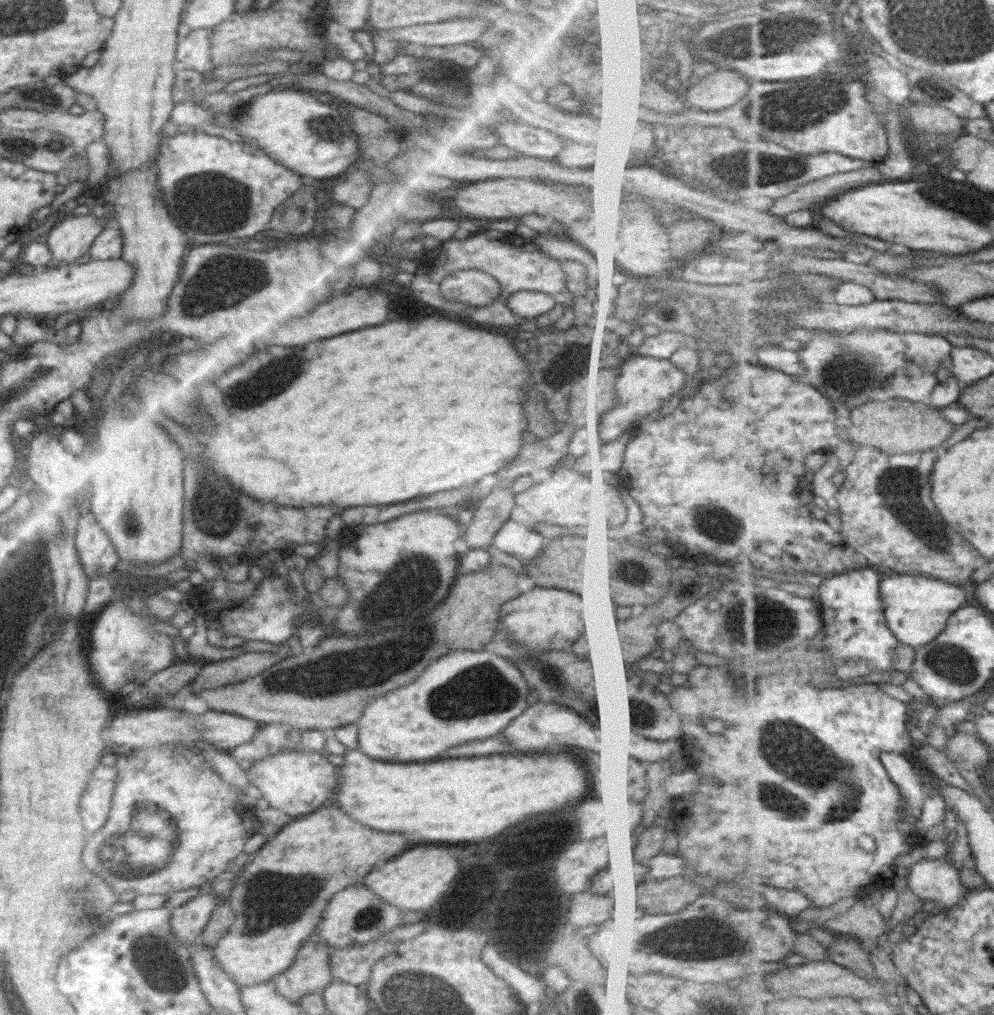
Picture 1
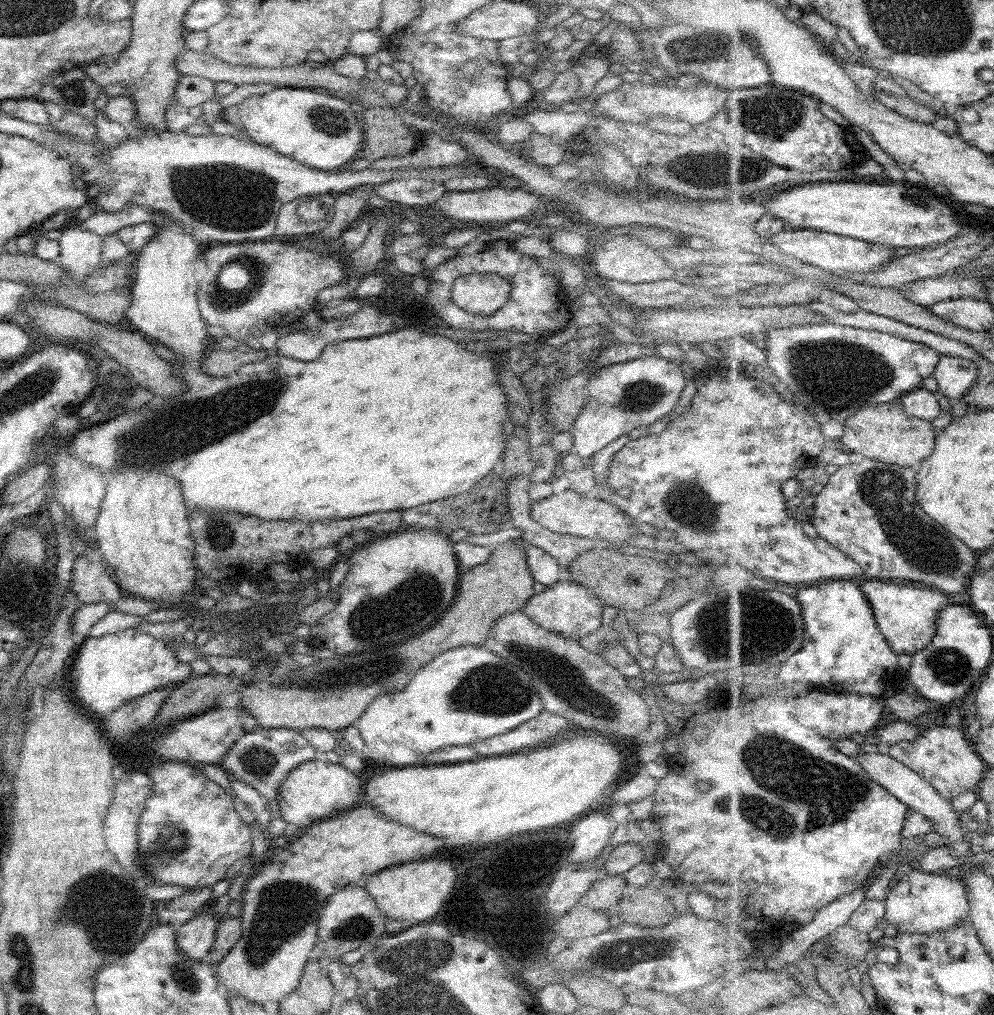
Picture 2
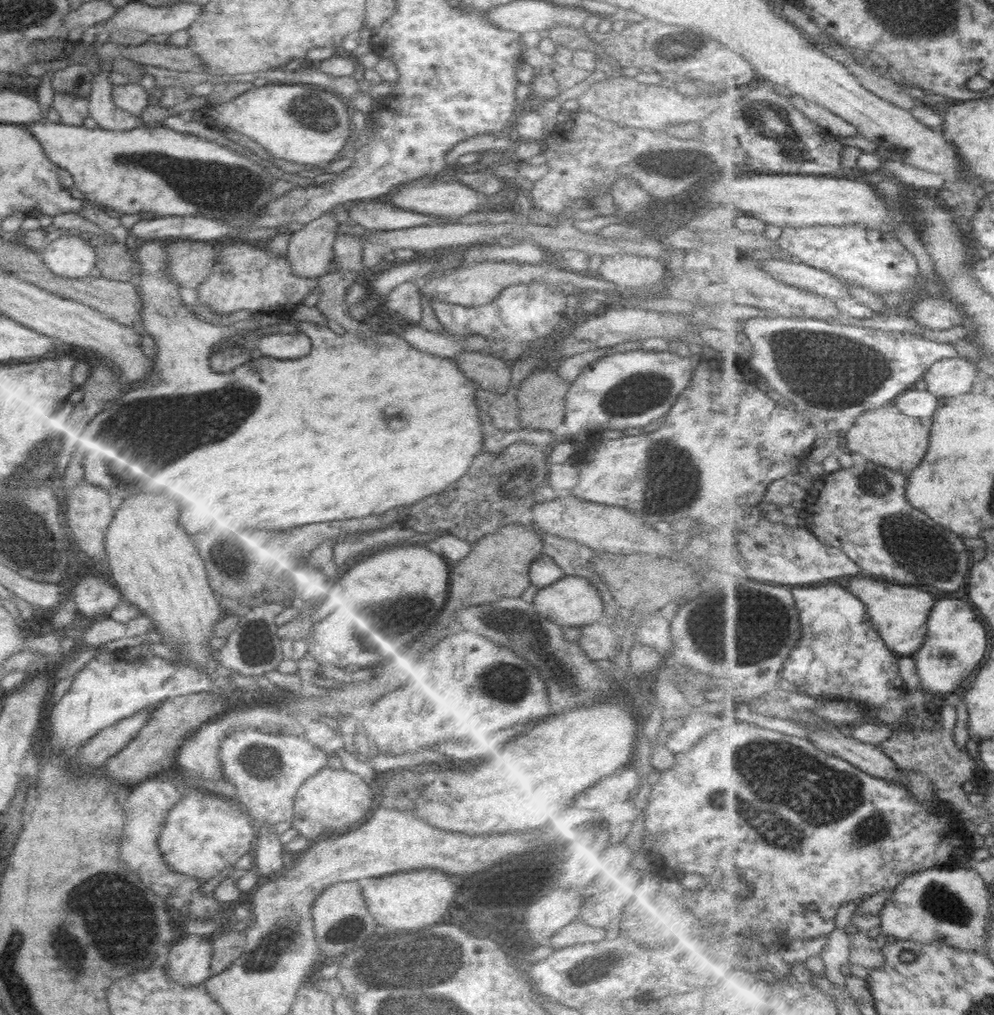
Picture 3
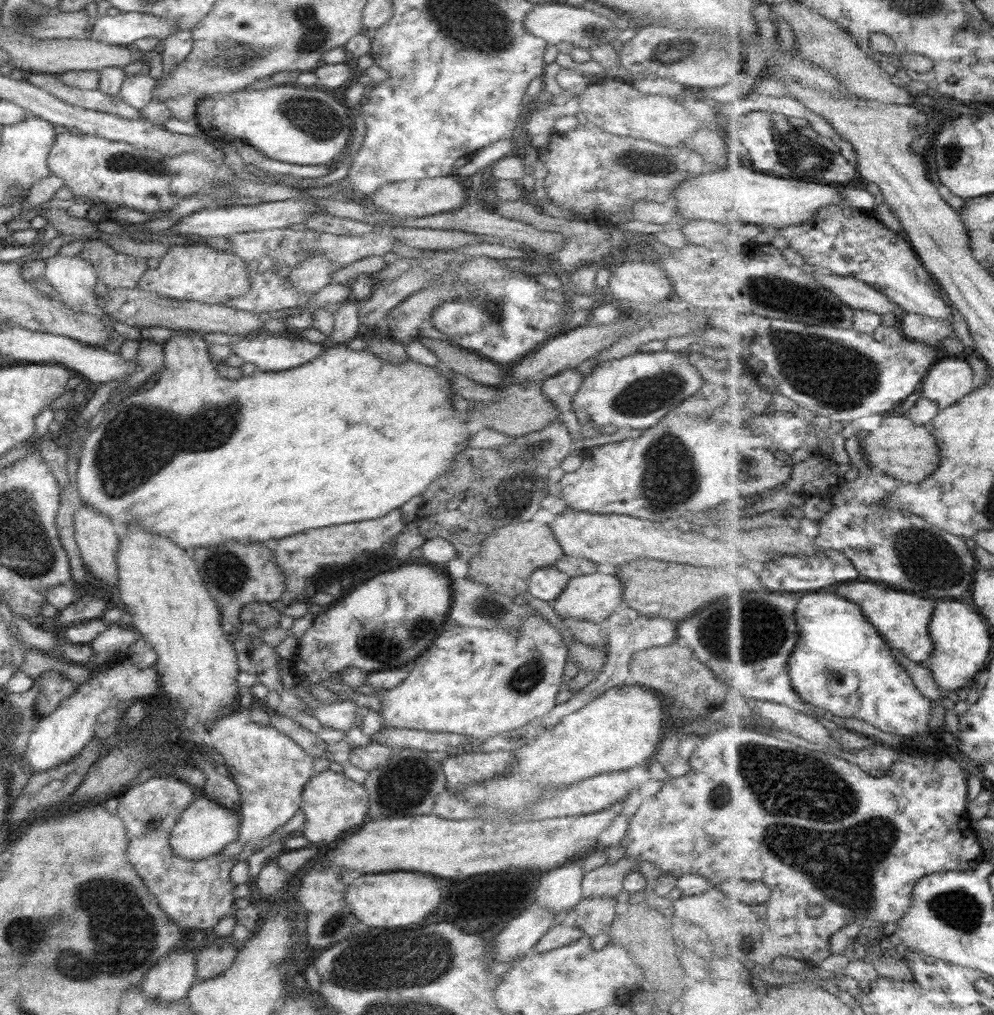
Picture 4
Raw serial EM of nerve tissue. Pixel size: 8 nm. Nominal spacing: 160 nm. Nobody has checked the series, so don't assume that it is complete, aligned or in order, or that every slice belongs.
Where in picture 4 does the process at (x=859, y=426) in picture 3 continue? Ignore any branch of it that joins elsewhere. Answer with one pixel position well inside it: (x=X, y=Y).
(x=910, y=453)

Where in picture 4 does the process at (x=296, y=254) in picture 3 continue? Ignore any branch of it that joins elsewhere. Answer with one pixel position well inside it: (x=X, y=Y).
(x=311, y=275)

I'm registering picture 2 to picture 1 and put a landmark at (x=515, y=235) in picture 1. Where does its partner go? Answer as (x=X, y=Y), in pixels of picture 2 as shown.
(x=523, y=239)

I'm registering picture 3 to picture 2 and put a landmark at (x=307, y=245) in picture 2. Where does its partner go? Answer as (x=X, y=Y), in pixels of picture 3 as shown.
(x=302, y=241)

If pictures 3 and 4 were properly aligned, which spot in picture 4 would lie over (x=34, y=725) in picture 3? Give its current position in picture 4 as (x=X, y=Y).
(x=29, y=721)

